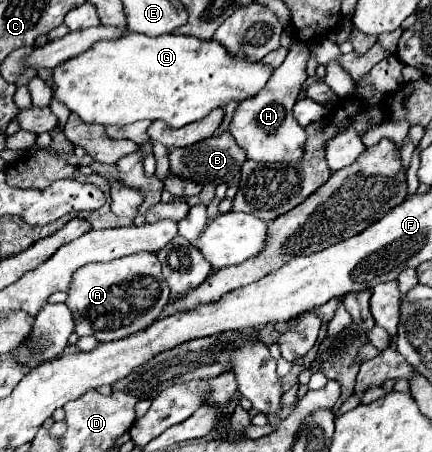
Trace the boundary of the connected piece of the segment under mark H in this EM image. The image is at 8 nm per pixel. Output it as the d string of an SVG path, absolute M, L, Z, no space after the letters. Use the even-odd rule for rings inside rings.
M295 41L285 61L271 73L271 79L267 81L267 85L257 95L237 105L231 125L229 125L229 133L247 151L249 159L255 159L261 163L291 163L303 157L307 135L303 127L295 123L291 109L297 101L297 95L303 83L307 81L307 71L305 71L307 57L309 57L307 49L309 49L307 45L303 45L301 41Z

